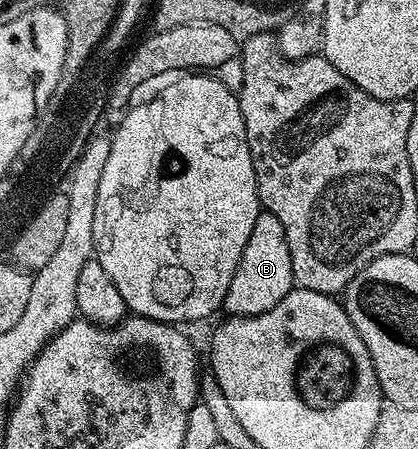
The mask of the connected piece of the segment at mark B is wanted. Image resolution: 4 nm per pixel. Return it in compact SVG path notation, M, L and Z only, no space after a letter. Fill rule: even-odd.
M266 209L260 210L257 222L253 225L253 233L249 233L249 242L245 244L245 253L241 253L241 261L237 265L237 273L233 273L233 281L229 281L227 295L223 298L222 310L231 317L244 315L260 315L281 297L293 290L293 261L289 257L289 241L285 237L285 225L273 217Z

